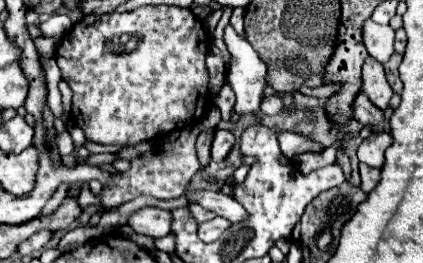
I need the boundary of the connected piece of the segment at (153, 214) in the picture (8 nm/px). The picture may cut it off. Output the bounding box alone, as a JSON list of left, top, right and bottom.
[128,208,172,238]

